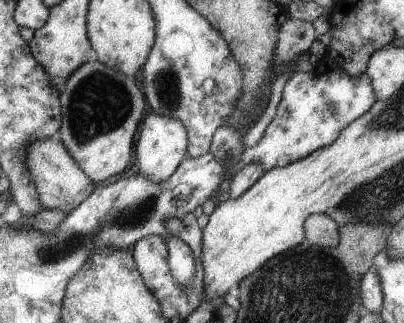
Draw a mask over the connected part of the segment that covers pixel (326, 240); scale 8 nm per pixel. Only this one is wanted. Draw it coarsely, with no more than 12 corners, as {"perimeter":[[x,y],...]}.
{"perimeter":[[314,213],[305,220],[305,240],[322,248],[340,242],[331,216]]}

